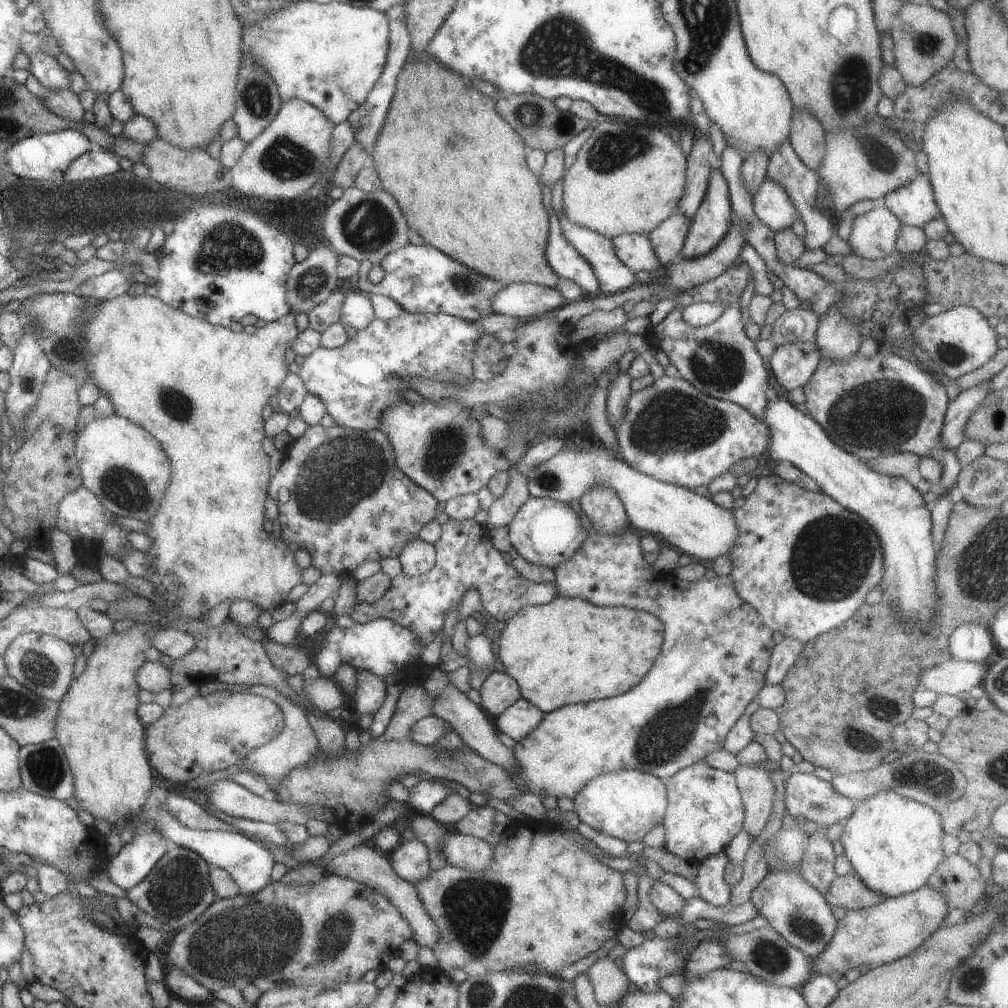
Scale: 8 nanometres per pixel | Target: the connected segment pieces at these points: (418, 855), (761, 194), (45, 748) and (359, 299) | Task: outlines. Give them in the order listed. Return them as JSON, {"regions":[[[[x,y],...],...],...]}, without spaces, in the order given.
{"regions":[[[[415,838],[399,842],[392,851],[386,854],[386,858],[392,871],[411,884],[427,878],[432,871],[426,846]]],[[[766,176],[752,196],[752,213],[773,232],[790,228],[791,222],[800,218],[783,187]]],[[[55,738],[18,747],[18,773],[21,786],[29,792],[58,801],[72,796],[73,777],[70,776],[68,762],[60,742]]],[[[363,291],[347,293],[339,307],[339,320],[343,326],[351,326],[358,331],[373,319],[371,303]]]]}

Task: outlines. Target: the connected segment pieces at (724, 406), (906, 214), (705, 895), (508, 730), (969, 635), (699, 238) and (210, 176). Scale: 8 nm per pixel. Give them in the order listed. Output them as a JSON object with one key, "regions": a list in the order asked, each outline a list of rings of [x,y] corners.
{"regions":[[[[663,375],[660,378],[657,378],[651,382],[649,386],[645,386],[645,388],[641,390],[633,391],[631,396],[627,399],[626,409],[624,410],[622,419],[613,430],[617,438],[617,446],[619,446],[617,449],[617,455],[621,456],[622,460],[629,464],[629,466],[632,466],[635,470],[653,477],[658,481],[673,483],[674,485],[691,490],[694,490],[697,486],[707,485],[713,478],[715,478],[715,476],[726,472],[734,462],[741,460],[741,458],[753,456],[762,459],[766,454],[770,441],[768,428],[765,426],[764,422],[761,419],[755,418],[752,414],[749,414],[749,411],[745,410],[742,406],[729,401],[724,401],[723,399],[704,395],[684,378],[671,377],[668,375]]],[[[918,172],[911,181],[886,194],[883,204],[901,225],[911,225],[918,229],[925,222],[940,216],[931,192],[928,173]]],[[[724,852],[704,858],[697,864],[697,896],[713,906],[726,904],[730,897],[730,886],[723,880],[723,871],[728,858]]],[[[524,698],[514,700],[505,710],[498,714],[493,721],[495,728],[512,738],[515,742],[520,741],[541,720],[544,714],[529,704]]],[[[961,623],[948,631],[948,651],[958,661],[984,662],[997,652],[988,628],[975,623]]],[[[717,167],[709,169],[704,197],[691,217],[679,258],[692,259],[715,248],[731,224],[728,186]]],[[[159,137],[145,143],[140,154],[140,164],[148,170],[151,181],[159,183],[170,191],[184,194],[203,194],[203,192],[215,192],[230,186],[230,174],[228,169],[212,158],[205,149],[181,150],[176,146],[161,140]]]]}

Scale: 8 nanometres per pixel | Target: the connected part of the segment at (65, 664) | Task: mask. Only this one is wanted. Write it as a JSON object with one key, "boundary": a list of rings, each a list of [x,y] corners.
{"boundary":[[[18,634],[7,645],[1,658],[7,675],[45,700],[59,701],[71,684],[71,673],[73,672],[73,661],[75,660],[71,645],[50,634]]]}

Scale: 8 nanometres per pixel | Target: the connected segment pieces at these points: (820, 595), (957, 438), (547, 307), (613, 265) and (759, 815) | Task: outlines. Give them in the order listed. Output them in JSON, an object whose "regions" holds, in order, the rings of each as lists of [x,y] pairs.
{"regions":[[[[765,474],[757,476],[756,484],[752,488],[751,494],[743,498],[743,502],[735,508],[730,509],[733,515],[737,536],[735,547],[729,549],[729,557],[732,569],[727,578],[734,584],[736,593],[745,601],[761,618],[761,622],[772,632],[778,630],[784,637],[791,637],[801,642],[808,643],[820,634],[826,633],[827,630],[839,626],[845,622],[851,614],[863,604],[865,595],[872,589],[876,588],[878,580],[882,573],[882,554],[878,540],[873,529],[857,516],[854,512],[839,506],[837,502],[829,498],[825,493],[812,492],[803,489],[795,483],[781,479],[776,474]]],[[[988,382],[977,383],[968,389],[963,389],[958,396],[949,401],[944,412],[944,421],[938,434],[938,444],[947,450],[954,450],[965,438],[965,424],[968,416],[981,405],[988,390]]],[[[511,283],[490,298],[493,313],[532,319],[543,313],[556,312],[566,304],[554,288],[533,283]]],[[[562,213],[558,216],[558,223],[566,242],[589,263],[597,281],[597,295],[609,296],[621,293],[638,284],[635,273],[621,264],[615,256],[612,239],[571,224]]],[[[767,762],[737,765],[732,772],[743,807],[742,830],[754,839],[769,818],[774,799],[773,783]]]]}

